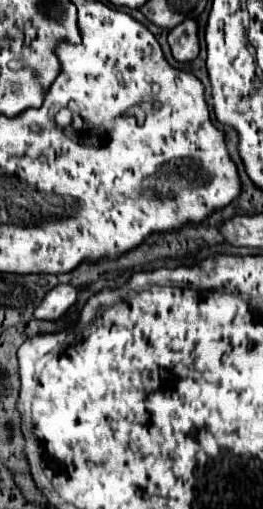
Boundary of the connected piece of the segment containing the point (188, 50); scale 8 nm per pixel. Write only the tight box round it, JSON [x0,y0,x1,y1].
[169,18,199,62]

